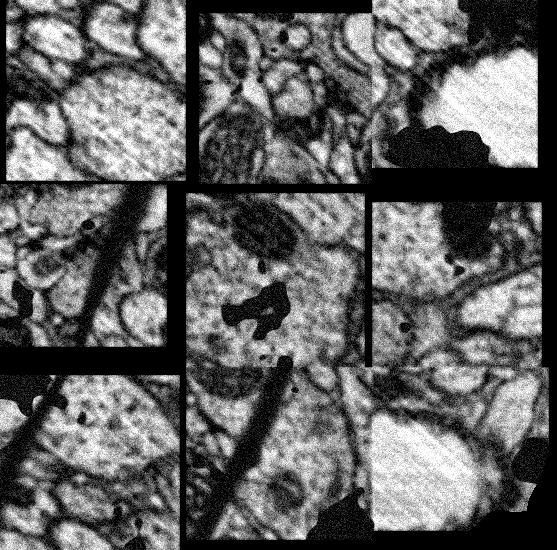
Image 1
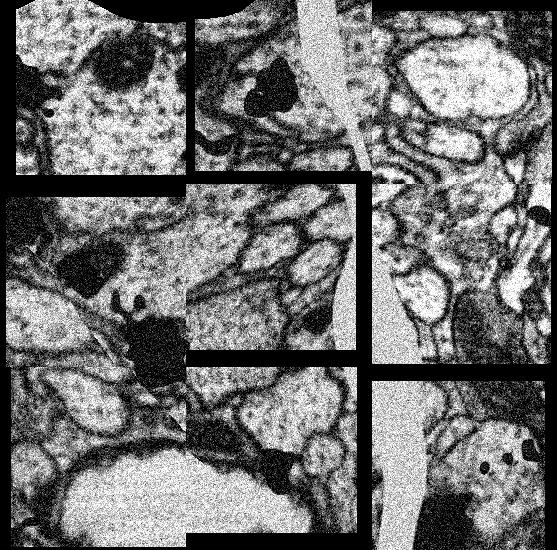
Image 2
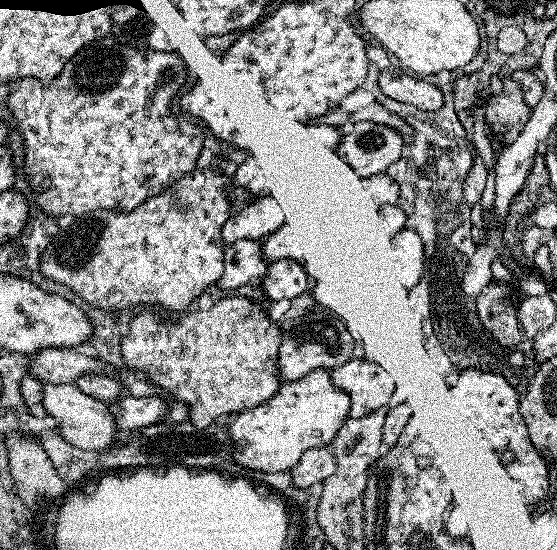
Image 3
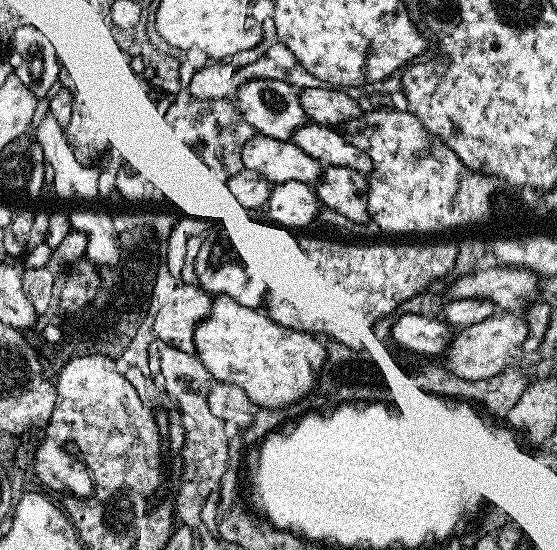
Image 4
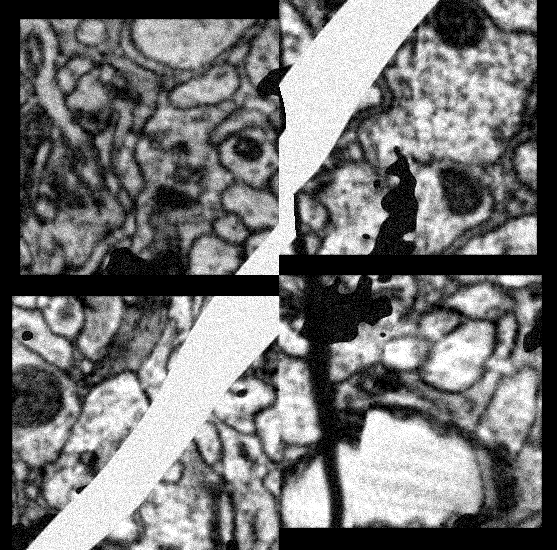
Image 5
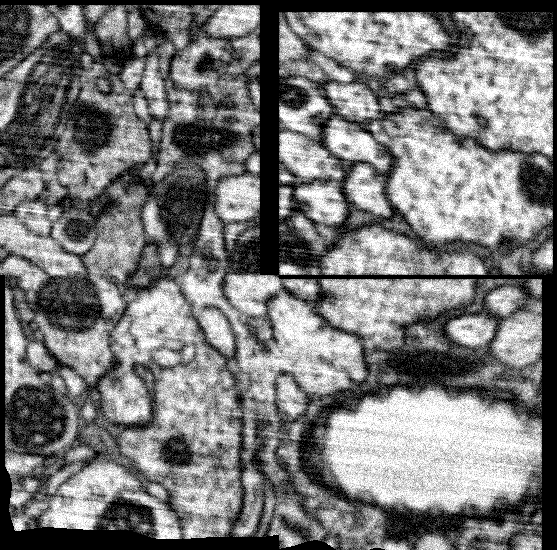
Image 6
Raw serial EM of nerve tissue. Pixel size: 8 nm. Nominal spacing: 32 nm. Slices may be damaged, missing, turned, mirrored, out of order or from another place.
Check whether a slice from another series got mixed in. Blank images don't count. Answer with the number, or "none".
none

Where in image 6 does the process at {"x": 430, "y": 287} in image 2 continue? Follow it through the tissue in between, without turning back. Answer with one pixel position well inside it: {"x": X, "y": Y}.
{"x": 240, "y": 198}

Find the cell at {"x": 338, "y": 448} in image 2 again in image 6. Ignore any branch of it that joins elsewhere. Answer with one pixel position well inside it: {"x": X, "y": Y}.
{"x": 284, "y": 391}

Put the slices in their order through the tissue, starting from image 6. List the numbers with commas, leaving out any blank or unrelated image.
6, 1, 5, 3, 4, 2

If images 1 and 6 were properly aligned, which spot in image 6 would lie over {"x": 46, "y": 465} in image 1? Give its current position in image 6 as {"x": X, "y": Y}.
{"x": 312, "y": 62}

